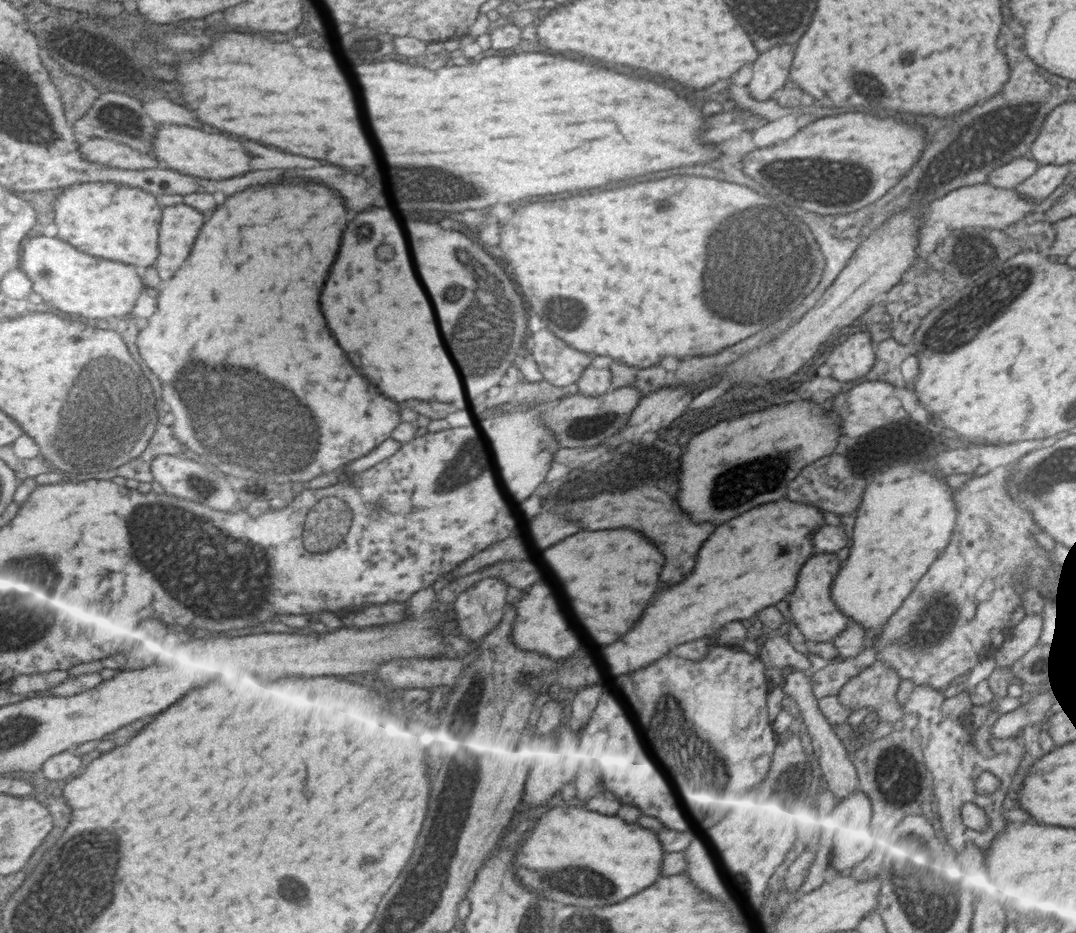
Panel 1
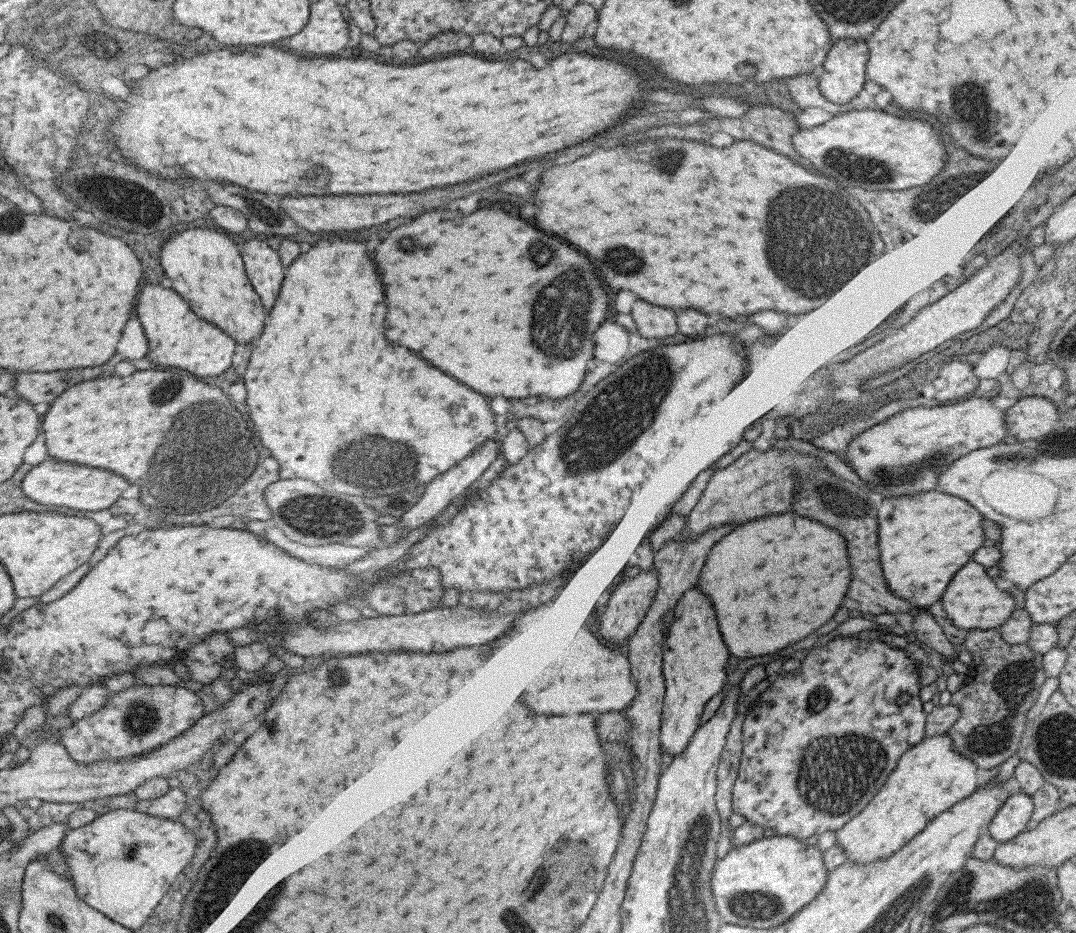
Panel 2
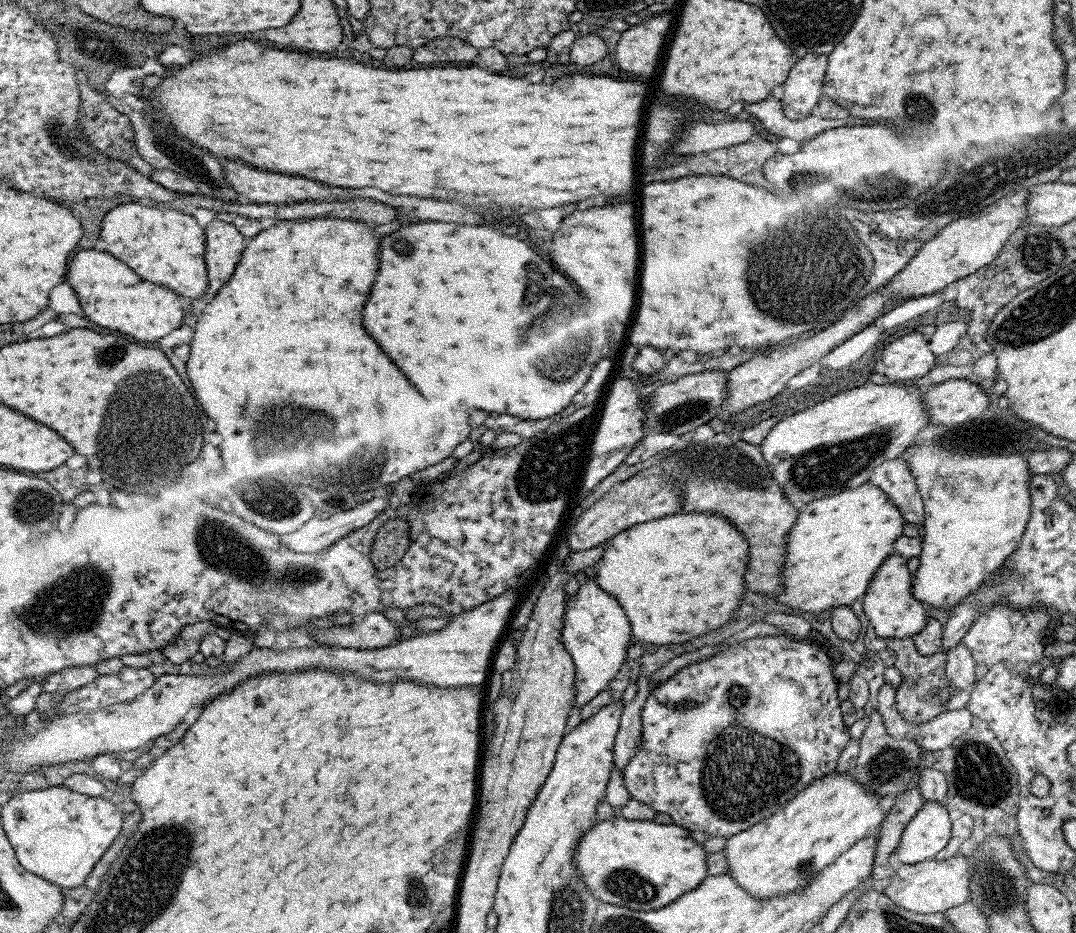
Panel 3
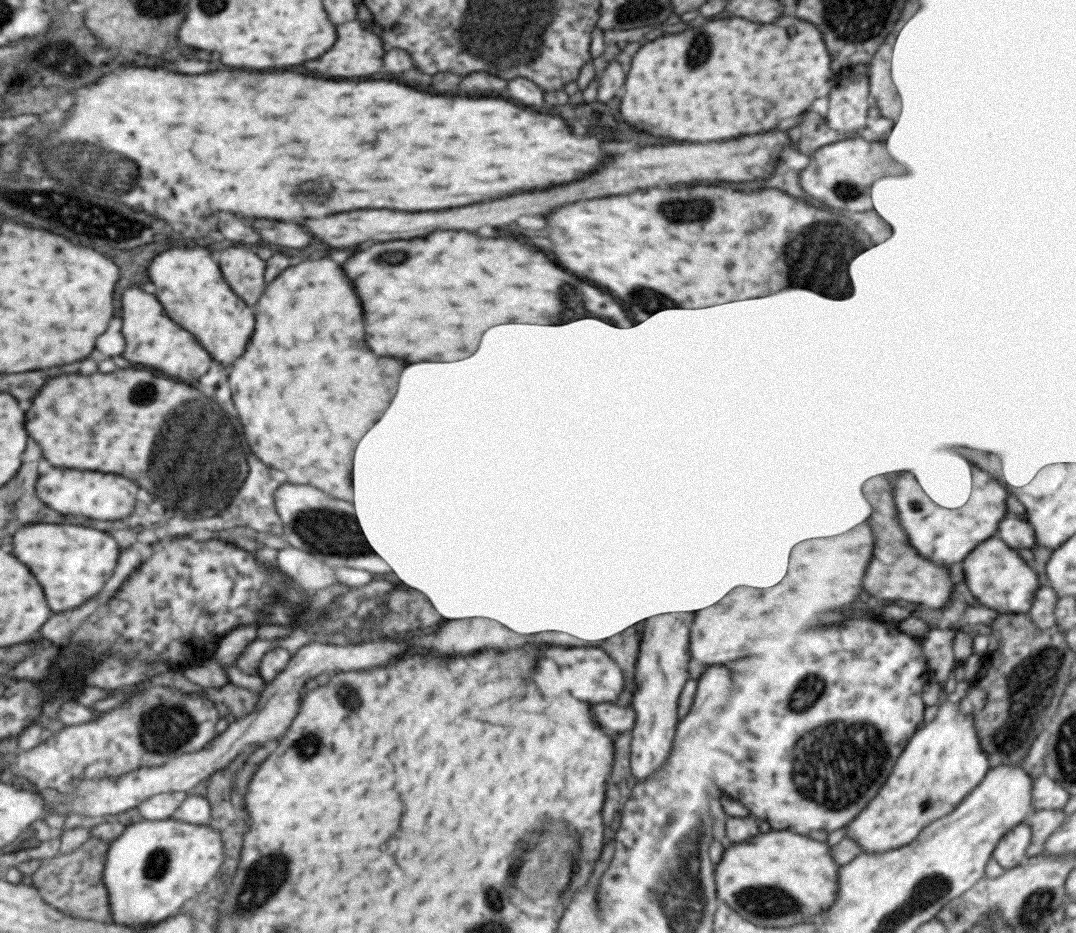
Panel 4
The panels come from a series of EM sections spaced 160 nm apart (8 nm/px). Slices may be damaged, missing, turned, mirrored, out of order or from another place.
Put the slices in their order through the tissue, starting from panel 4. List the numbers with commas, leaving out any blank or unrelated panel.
4, 2, 3, 1

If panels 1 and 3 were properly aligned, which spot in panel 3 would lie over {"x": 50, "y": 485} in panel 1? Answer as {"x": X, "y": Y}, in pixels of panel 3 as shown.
{"x": 95, "y": 500}

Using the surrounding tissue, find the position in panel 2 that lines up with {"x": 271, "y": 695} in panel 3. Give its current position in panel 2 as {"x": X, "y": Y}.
{"x": 324, "y": 704}

